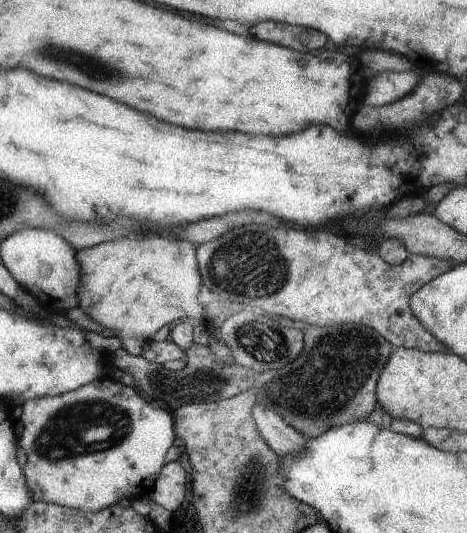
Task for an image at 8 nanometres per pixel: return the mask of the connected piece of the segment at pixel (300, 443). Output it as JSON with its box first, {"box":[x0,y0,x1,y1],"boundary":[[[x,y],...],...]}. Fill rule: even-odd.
{"box":[252,403,306,458],"boundary":[[[254,403],[252,411],[257,429],[269,443],[270,449],[274,449],[279,457],[293,458],[302,453],[306,441],[300,432],[296,431],[294,427],[290,427],[269,407],[262,407],[262,405]]]}

